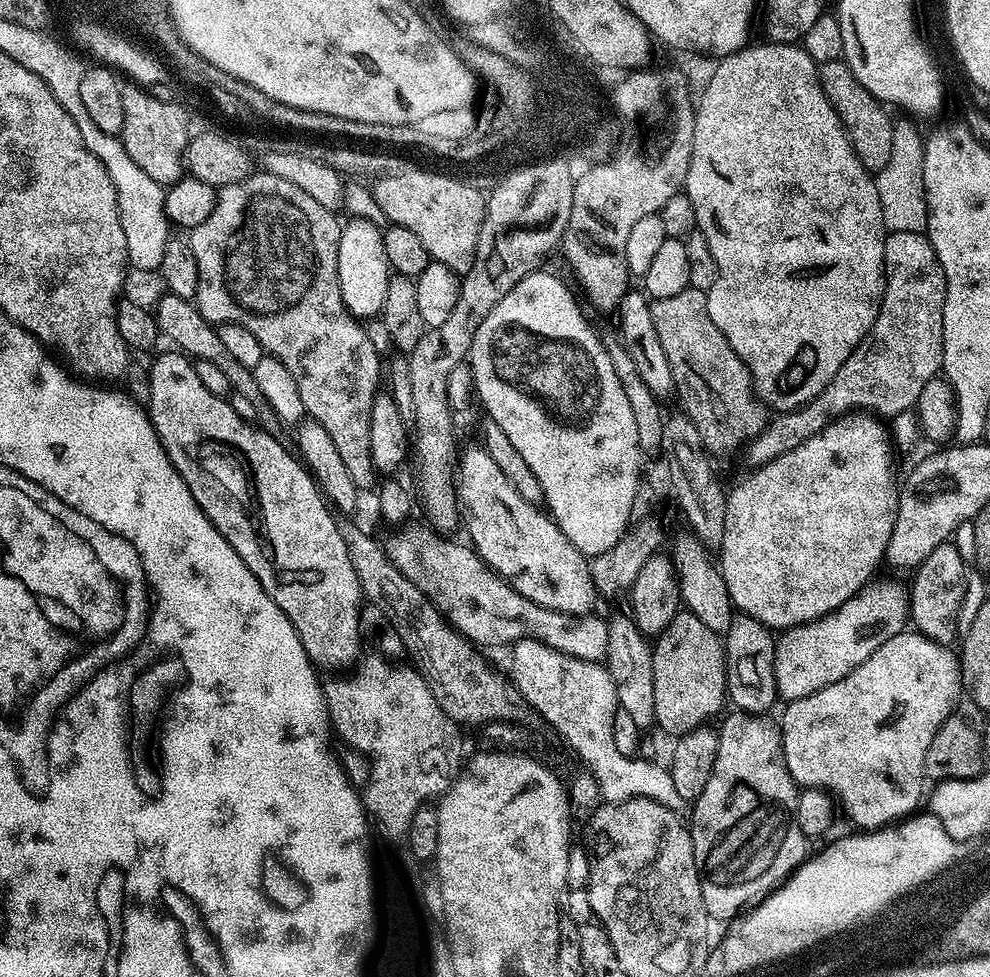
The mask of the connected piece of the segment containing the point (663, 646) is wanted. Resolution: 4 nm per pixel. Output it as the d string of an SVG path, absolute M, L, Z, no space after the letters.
M681 610L677 612L674 622L670 622L670 626L655 637L651 650L657 729L679 738L695 728L705 727L712 722L708 720L716 715L719 717L725 711L728 691L725 641L713 625L701 622L693 612Z

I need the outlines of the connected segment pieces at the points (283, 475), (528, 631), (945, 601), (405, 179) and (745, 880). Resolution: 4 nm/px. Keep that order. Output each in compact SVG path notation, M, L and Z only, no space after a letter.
M176 350L168 351L172 352L162 353L148 372L146 411L170 462L178 474L182 474L182 482L190 486L194 502L198 502L222 538L234 546L238 558L246 562L262 590L266 590L282 614L290 618L309 658L314 662L325 660L328 664L355 661L361 655L362 593L346 544L339 534L337 517L324 499L324 493L316 487L303 463L291 451L288 453L272 437L271 431L243 421L225 397L210 394L210 390L202 386L195 363L189 357Z
M412 526L403 529L404 536L389 542L387 553L393 564L401 570L402 574L414 582L425 592L427 597L439 609L446 620L462 634L465 639L473 644L484 648L496 648L499 644L511 646L517 640L537 640L554 650L558 650L567 656L573 656L579 660L603 661L608 655L608 626L596 614L585 614L575 616L569 612L550 610L546 606L538 606L538 602L530 602L518 590L514 590L502 577L492 571L477 554L475 548L467 543L454 542L439 534L435 529L424 526Z
M955 543L939 544L937 548L930 550L928 557L915 569L913 576L916 577L912 580L912 588L910 584L908 615L911 627L926 636L934 637L939 644L945 646L953 643L952 636L948 632L936 633L936 627L950 630L956 628L956 617L966 587L964 564L966 558L956 549Z
M405 167L396 173L381 175L375 183L372 196L388 224L406 226L406 230L418 234L429 257L442 262L442 266L450 266L457 274L468 272L474 266L484 213L480 211L480 197L467 188L463 178L455 180L440 172Z
M737 710L729 711L723 717L724 725L718 728L720 741L710 782L706 782L706 790L702 790L700 797L691 805L694 862L700 875L704 910L711 919L712 916L723 922L737 919L745 910L759 904L777 886L783 885L809 855L809 837L796 825L794 815L798 785L784 761L780 729L768 719L767 715L752 715Z

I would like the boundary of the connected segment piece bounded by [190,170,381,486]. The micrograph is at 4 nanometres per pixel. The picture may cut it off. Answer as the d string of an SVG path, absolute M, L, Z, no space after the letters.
M260 170L255 174L250 174L244 180L239 180L233 184L219 189L216 193L216 205L214 210L210 210L210 218L202 222L202 226L191 229L190 243L192 253L198 262L198 290L196 291L196 309L214 326L222 324L241 324L258 338L258 342L263 346L265 353L290 370L294 374L294 382L298 382L298 394L302 394L302 406L305 413L311 419L316 420L324 427L326 434L334 441L334 447L342 457L342 462L346 462L346 470L350 470L350 478L358 486L365 486L376 476L370 458L370 412L374 406L380 388L380 356L376 353L376 344L368 337L368 332L363 328L361 321L348 311L346 302L342 302L342 290L338 282L338 242L340 241L341 221L336 221L337 213L331 208L322 206L306 194L306 190L298 190L294 182L286 182L286 178L274 178L274 174Z

